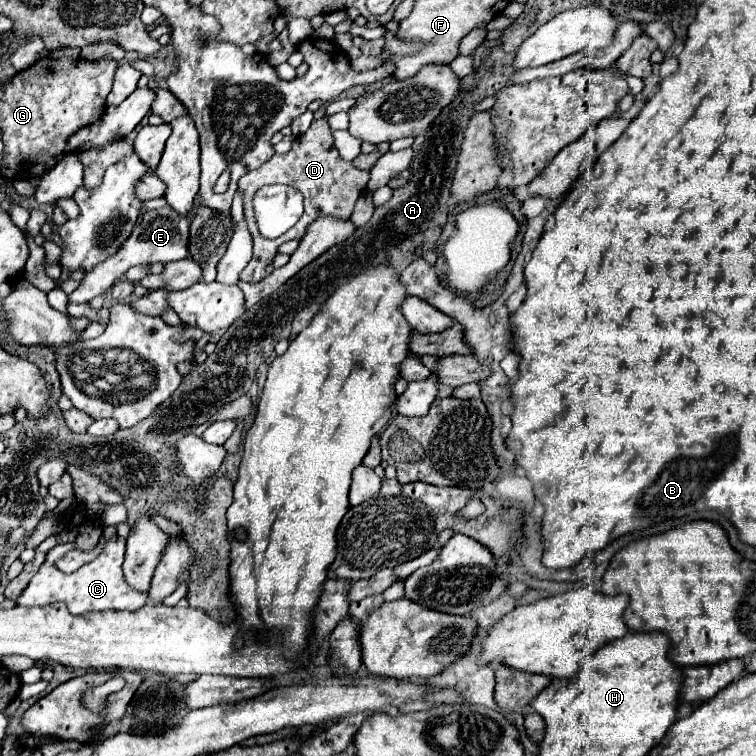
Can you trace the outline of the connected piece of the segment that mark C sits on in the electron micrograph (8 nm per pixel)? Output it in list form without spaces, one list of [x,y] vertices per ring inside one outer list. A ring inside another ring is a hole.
[[[120,536],[110,540],[96,560],[92,560],[90,564],[82,566],[80,570],[76,570],[72,574],[60,572],[54,566],[54,562],[56,562],[56,558],[64,556],[64,552],[72,550],[74,544],[68,542],[68,544],[54,546],[46,554],[46,562],[42,564],[38,574],[32,578],[28,588],[22,592],[22,596],[16,600],[16,604],[22,604],[22,606],[48,606],[48,604],[54,604],[54,602],[64,602],[64,604],[68,604],[72,614],[84,614],[84,612],[92,612],[92,610],[138,610],[138,608],[142,608],[146,604],[148,596],[134,590],[132,586],[128,586],[124,576],[122,576],[124,546],[126,544]]]

